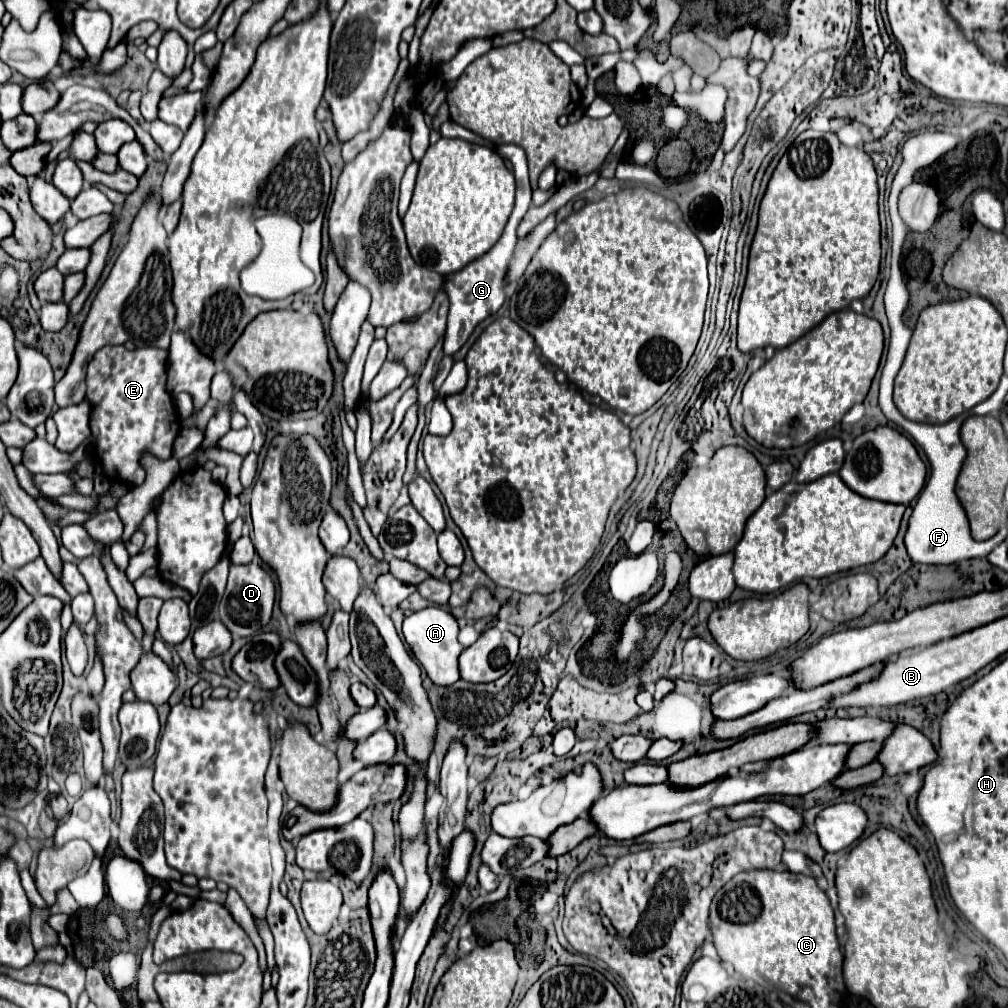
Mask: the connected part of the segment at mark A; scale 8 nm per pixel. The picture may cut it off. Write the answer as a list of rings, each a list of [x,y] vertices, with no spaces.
[[[438,606],[418,610],[404,620],[402,632],[406,636],[406,642],[410,644],[410,650],[414,652],[414,656],[418,658],[418,662],[426,670],[428,678],[436,686],[452,686],[454,682],[460,680],[458,656],[462,652],[462,646],[458,642],[458,622],[450,612],[446,612]]]

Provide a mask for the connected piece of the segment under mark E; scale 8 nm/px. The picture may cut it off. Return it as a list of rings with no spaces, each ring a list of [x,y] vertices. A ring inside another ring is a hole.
[[[104,346],[92,362],[88,364],[86,374],[86,400],[92,400],[92,416],[90,430],[96,436],[96,458],[104,466],[104,474],[110,478],[120,478],[132,486],[138,486],[146,480],[146,470],[140,464],[144,454],[152,454],[158,460],[168,460],[172,456],[172,444],[180,432],[180,420],[172,402],[172,396],[166,390],[166,364],[168,352],[160,352],[160,348],[136,348],[126,350],[124,346]]]

